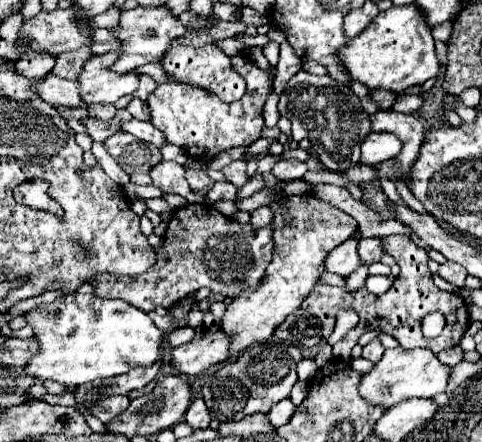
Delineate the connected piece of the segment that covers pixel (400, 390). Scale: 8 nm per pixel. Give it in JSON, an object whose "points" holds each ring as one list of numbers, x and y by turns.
{"points":[[394,348,394,350,386,350,382,360,374,364,374,368,368,374,362,376,360,394,372,404,390,408,408,398,434,398,436,394,446,392,450,374,452,374,452,366,442,364,438,356,426,348,414,348,414,350]]}

